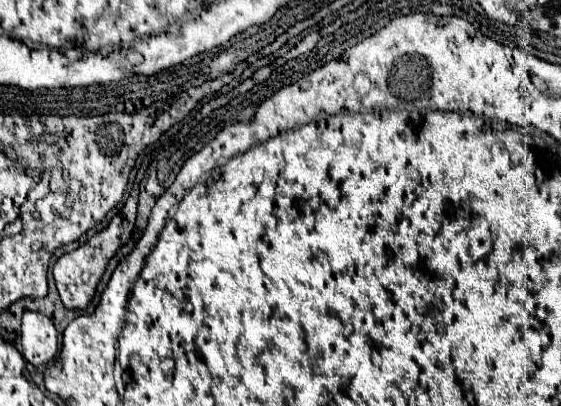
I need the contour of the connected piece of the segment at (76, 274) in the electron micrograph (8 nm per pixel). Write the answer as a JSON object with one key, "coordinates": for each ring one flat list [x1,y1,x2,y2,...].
{"coordinates":[[142,167,138,171,127,201,125,201,125,205,121,207,123,219,125,219,129,225,121,225,121,213,119,213,119,217,111,219,105,229,101,229,99,233,95,233,95,235,93,235,89,241,85,241,81,247,77,247,75,251,63,253,63,255,57,259,57,263,55,263,55,267,53,267,53,277,55,277,55,285,57,285,57,291,59,291,59,297,61,297,61,303,63,303,65,309,77,311,77,309,85,309,85,307,89,305,89,301,91,301,93,295,95,295,95,287,97,287,101,275,105,273,107,261,117,253,117,249,119,249,121,245,125,245,125,243,131,239,131,233,133,233,133,227,135,227,139,186,141,180,144,178,145,169,145,167]]}

